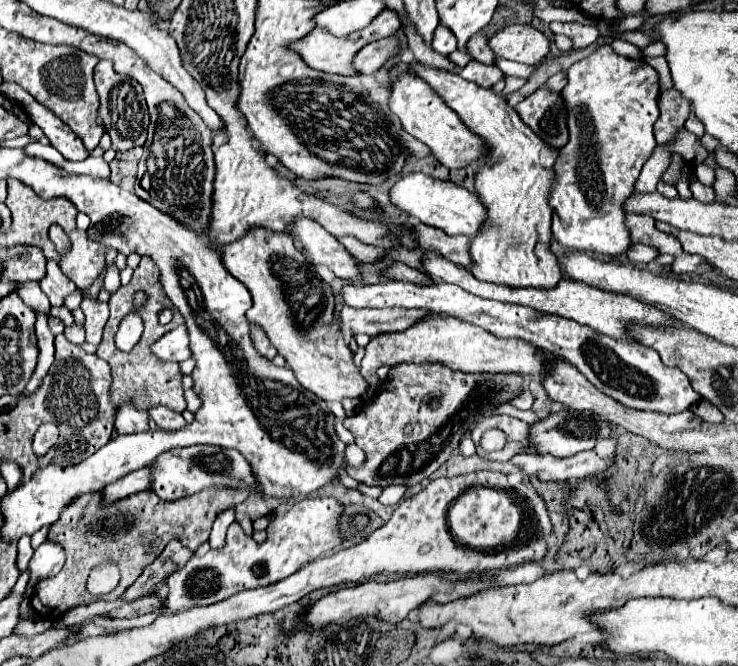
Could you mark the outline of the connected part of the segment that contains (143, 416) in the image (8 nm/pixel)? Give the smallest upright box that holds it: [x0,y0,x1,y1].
[115,402,149,434]

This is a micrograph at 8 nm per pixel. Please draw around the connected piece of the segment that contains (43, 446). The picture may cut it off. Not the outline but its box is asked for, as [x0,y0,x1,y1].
[32,423,59,456]

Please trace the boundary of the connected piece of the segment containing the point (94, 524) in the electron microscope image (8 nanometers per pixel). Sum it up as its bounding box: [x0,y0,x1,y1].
[31,484,257,620]

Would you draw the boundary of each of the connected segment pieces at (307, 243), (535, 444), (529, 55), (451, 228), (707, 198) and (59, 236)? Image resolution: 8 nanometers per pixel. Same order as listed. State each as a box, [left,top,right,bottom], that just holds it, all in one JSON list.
[[293,218,361,280],[521,410,611,458],[489,24,549,66],[391,174,487,238],[689,180,715,202],[49,226,69,252]]

